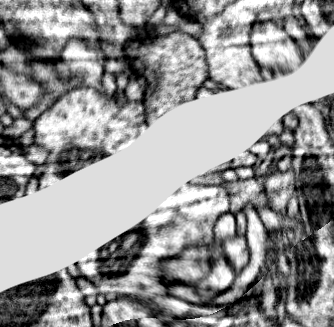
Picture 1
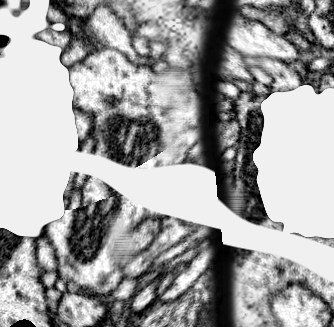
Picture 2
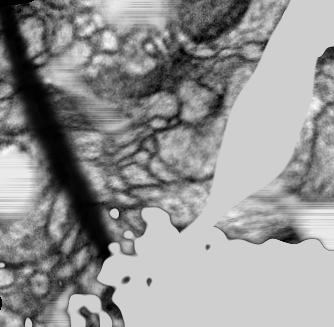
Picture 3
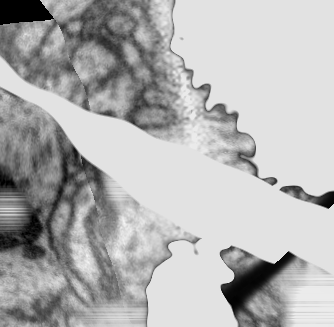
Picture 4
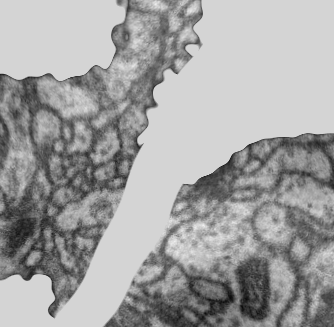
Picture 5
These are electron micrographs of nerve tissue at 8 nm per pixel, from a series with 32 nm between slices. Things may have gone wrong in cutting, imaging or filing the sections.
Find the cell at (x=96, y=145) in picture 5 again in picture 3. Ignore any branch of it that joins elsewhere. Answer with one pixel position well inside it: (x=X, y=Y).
(x=162, y=173)

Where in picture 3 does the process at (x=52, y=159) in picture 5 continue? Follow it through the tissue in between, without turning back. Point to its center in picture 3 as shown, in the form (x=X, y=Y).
(x=122, y=138)

